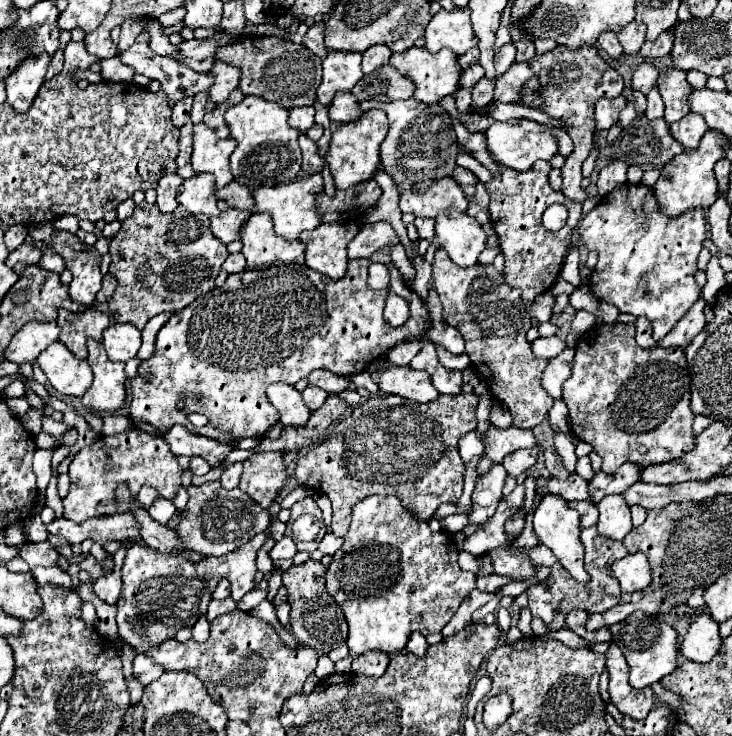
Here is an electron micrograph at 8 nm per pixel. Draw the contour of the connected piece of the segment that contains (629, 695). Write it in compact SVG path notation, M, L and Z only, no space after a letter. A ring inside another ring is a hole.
M612 642L606 652L606 668L610 674L610 700L626 716L642 720L648 716L654 704L652 688L636 690L628 684L628 664L622 656L622 650Z

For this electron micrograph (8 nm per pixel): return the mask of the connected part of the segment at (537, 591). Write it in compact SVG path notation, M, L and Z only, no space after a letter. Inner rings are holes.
M594 526L584 528L582 534L580 534L580 540L582 540L582 544L586 548L584 566L586 566L586 570L590 574L588 582L584 582L584 584L576 582L570 574L566 574L566 570L562 568L562 564L556 562L550 568L550 576L544 582L528 588L528 598L530 598L528 600L528 608L532 610L532 616L540 618L546 624L548 630L562 630L562 628L566 628L566 624L564 624L566 614L572 608L576 608L576 606L580 606L586 612L604 612L604 610L612 608L614 604L618 604L618 600L620 600L620 584L612 576L610 566L612 566L614 560L624 558L628 554L628 550L624 548L622 542L598 536Z

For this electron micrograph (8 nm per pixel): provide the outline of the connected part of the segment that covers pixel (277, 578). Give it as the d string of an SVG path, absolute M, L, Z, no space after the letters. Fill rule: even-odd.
M274 568L272 570L272 575L271 575L271 579L268 581L268 596L267 596L267 600L268 598L270 598L270 596L272 596L272 598L275 597L275 595L277 594L279 588L282 585L282 571Z

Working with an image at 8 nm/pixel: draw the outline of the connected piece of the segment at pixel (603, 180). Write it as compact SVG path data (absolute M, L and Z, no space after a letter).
M614 160L608 168L602 168L600 174L598 174L598 194L604 198L614 186L626 182L626 170L628 170L628 164L620 162L620 160Z

